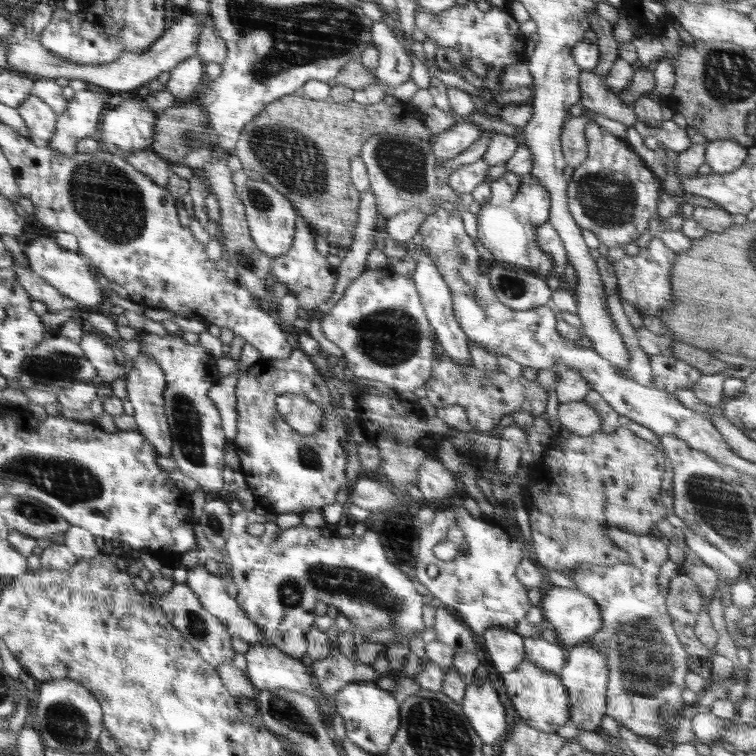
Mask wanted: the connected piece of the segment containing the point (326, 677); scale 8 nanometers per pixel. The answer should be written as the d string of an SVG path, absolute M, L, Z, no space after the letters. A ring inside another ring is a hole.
M340 648L332 649L326 657L314 661L310 669L318 688L331 696L352 681L377 682L382 677L372 665L346 657Z

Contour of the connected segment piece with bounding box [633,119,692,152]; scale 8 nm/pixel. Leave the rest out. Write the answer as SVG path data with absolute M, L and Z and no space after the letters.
M637 119L633 127L642 138L652 136L652 138L656 138L660 144L664 144L664 148L674 150L674 152L682 152L690 148L692 144L690 138L688 138L686 129L680 128L672 119L662 120L662 123L660 123L658 127L651 127L646 124L646 121Z

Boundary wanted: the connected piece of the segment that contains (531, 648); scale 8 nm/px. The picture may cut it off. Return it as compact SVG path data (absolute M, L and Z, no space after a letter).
M524 637L525 660L552 673L559 674L566 662L566 654L559 644L550 643L542 637Z

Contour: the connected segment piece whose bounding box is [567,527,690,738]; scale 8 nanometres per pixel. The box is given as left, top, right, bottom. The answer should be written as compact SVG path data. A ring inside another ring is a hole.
M606 528L606 535L630 556L630 563L594 564L594 566L579 566L572 574L567 575L576 583L576 590L584 592L600 606L602 628L584 641L596 645L608 659L608 684L606 686L606 716L622 724L638 736L644 738L665 734L674 734L678 708L687 706L682 700L682 690L686 687L688 655L686 654L672 626L672 620L667 611L666 597L659 592L659 571L668 559L668 548L656 535L633 533L618 528Z

